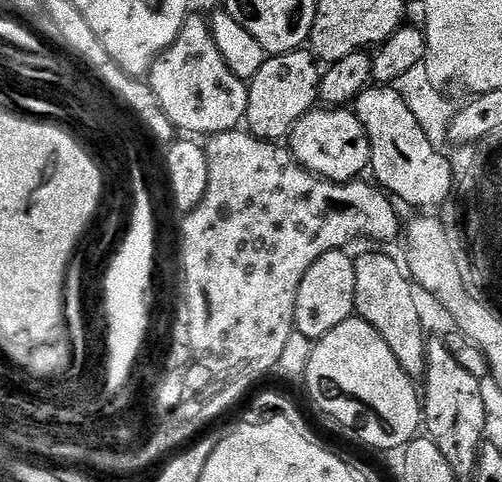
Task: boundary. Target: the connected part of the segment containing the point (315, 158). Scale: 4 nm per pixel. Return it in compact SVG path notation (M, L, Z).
M319 106L305 113L291 127L289 151L300 166L336 184L362 177L371 162L369 138L354 111L343 106Z

